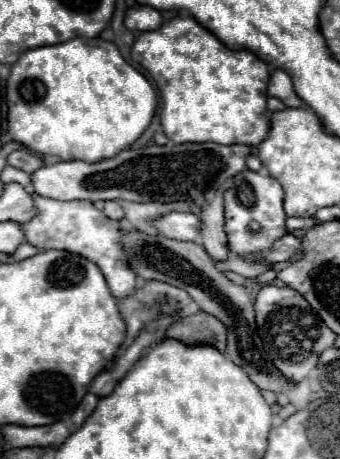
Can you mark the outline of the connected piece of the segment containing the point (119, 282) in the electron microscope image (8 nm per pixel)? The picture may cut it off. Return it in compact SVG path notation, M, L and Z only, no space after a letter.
M33 194L35 206L39 210L39 214L23 224L27 242L37 246L39 250L67 250L73 254L81 254L87 260L95 262L109 288L111 294L121 300L127 298L135 292L135 278L137 274L133 272L133 268L127 264L127 252L123 252L123 230L119 226L117 220L107 218L101 210L97 210L91 202L87 200L71 200L71 202L61 202L61 200L51 200L51 198L43 198L39 194Z

